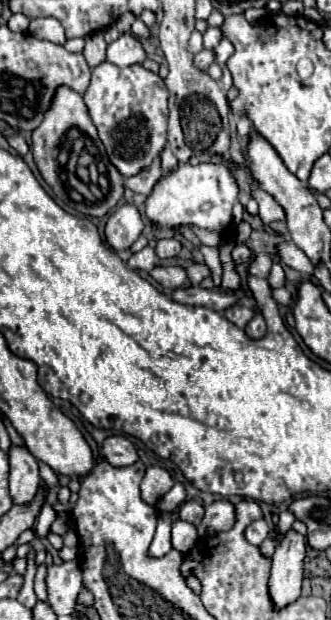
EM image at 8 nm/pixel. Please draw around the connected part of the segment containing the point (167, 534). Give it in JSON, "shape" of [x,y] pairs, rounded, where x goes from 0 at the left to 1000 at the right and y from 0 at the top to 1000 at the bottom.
{"shape":[[[486,829],[480,832],[480,845],[468,855],[468,868],[450,881],[450,897],[456,900],[486,900],[517,887],[517,829]]]}

